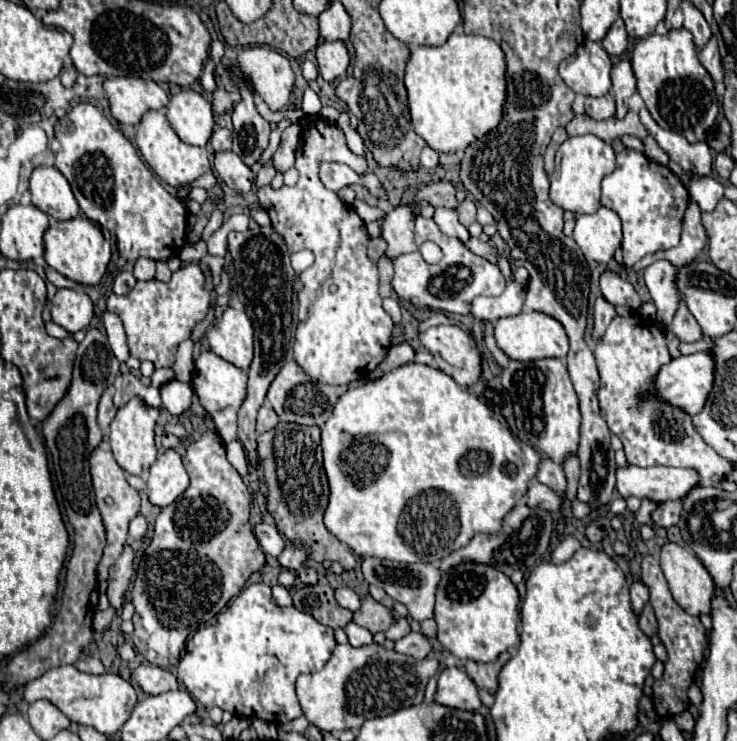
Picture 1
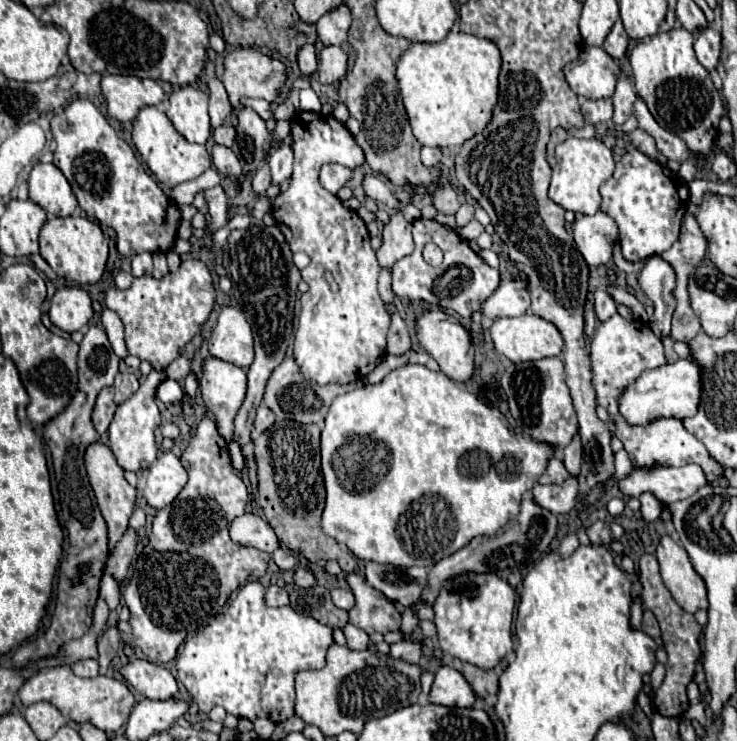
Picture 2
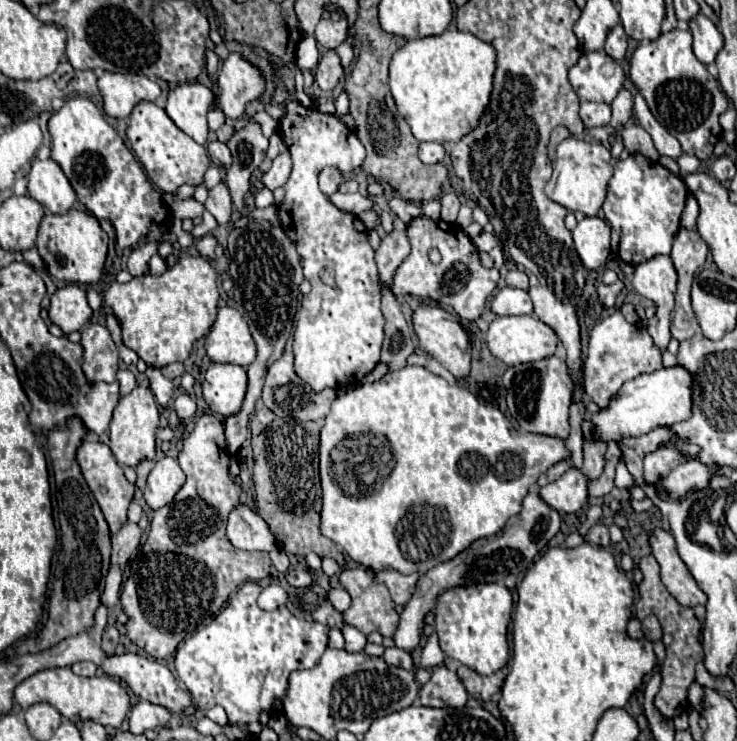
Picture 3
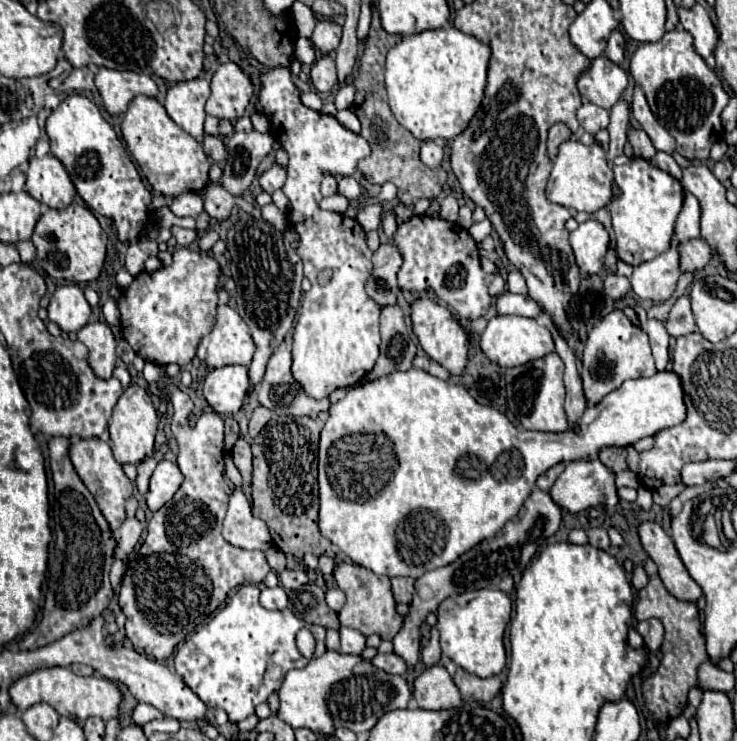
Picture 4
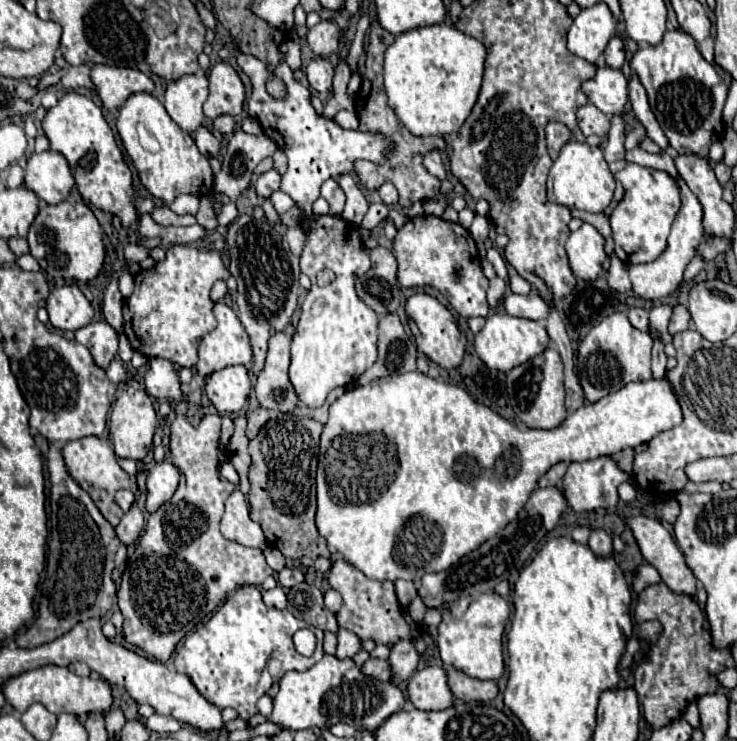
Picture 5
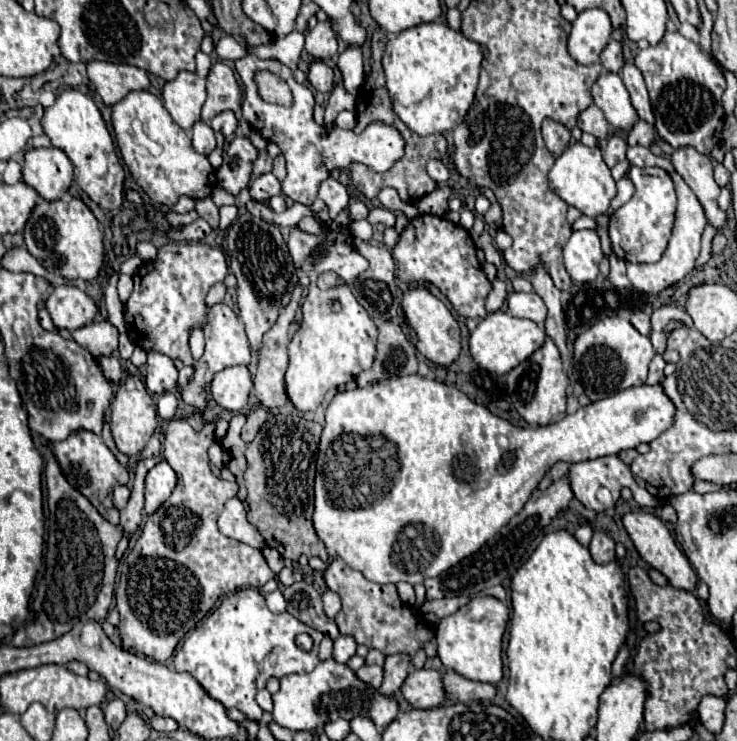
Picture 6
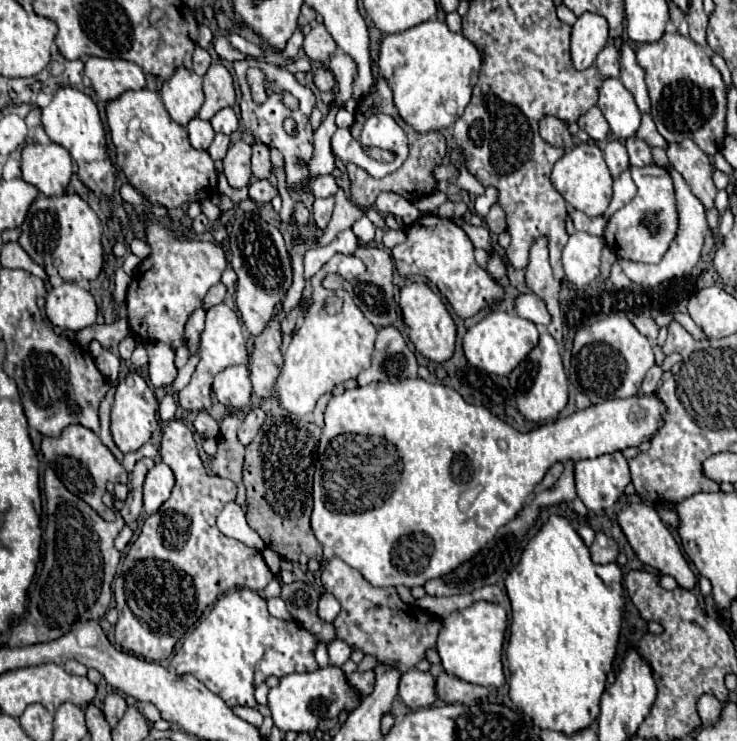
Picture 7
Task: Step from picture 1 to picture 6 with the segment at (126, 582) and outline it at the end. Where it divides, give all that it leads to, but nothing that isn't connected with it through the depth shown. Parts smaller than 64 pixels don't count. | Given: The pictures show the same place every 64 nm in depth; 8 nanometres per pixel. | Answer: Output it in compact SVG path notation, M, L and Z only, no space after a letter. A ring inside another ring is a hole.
M140 460L136 464L136 476L134 476L134 484L132 484L132 496L126 504L124 510L120 510L120 526L122 526L122 534L126 538L132 538L136 534L136 530L140 528L142 522L142 510L144 510L144 478L148 472L148 464L146 460Z

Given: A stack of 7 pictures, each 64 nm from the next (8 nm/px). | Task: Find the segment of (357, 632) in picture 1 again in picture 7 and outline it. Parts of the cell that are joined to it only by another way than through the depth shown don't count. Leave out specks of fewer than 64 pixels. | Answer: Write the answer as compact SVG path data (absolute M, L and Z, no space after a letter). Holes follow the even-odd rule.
M332 640L330 644L328 644L328 654L330 654L330 664L334 664L334 666L342 666L348 658L350 658L350 654L352 654L352 646L348 644L348 642L342 642L342 640Z

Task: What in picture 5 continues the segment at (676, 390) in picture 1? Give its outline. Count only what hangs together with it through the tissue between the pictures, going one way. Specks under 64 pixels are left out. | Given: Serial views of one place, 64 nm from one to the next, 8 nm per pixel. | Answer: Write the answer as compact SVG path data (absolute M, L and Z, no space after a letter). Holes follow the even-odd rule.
M418 370L406 372L406 374L392 374L386 378L380 378L366 386L356 386L344 392L336 402L330 406L328 422L322 430L320 440L320 454L318 454L318 474L316 474L316 492L318 492L318 512L316 512L316 526L318 532L326 538L328 546L334 546L344 560L348 560L352 566L362 570L372 580L412 580L418 582L428 572L440 572L450 568L454 562L458 562L464 554L476 550L482 542L492 538L500 528L504 528L510 520L518 516L522 506L526 504L528 496L536 488L536 482L542 474L548 472L550 466L556 462L582 462L592 460L598 456L608 456L614 452L620 452L624 448L636 448L644 442L650 442L656 434L670 430L682 422L682 408L678 406L678 398L674 394L674 388L670 386L668 378L650 378L644 382L628 382L620 390L604 396L602 400L594 404L586 404L572 412L558 428L554 430L531 429L523 423L514 423L502 418L500 414L492 412L488 406L476 404L470 394L456 386L438 382Z

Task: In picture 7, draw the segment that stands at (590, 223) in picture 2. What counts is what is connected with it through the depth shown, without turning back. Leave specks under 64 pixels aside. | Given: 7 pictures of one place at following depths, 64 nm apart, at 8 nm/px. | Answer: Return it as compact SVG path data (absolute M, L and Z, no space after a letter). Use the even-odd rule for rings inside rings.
M574 232L562 250L566 278L578 288L590 284L600 272L604 240L588 232Z

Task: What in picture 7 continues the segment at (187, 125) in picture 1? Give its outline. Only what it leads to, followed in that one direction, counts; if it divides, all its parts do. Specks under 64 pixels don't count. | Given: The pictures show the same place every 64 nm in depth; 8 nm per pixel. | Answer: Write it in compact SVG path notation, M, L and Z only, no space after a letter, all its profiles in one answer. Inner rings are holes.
M178 68L174 76L162 84L160 96L172 120L186 128L186 122L190 122L190 118L196 118L204 102L202 78L192 70Z

